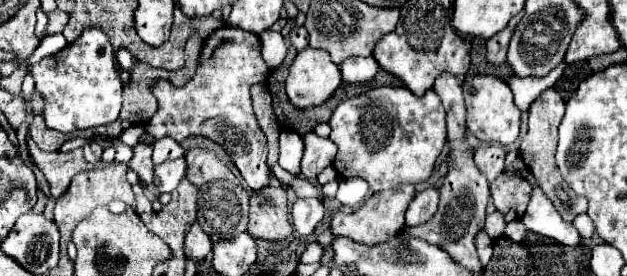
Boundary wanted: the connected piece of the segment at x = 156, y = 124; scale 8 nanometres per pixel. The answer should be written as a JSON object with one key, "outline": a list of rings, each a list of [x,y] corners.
{"outline":[[[225,25],[203,41],[195,75],[187,81],[187,85],[175,87],[165,79],[155,79],[149,83],[149,91],[159,101],[159,109],[145,129],[153,139],[173,137],[181,143],[187,137],[201,135],[219,143],[241,171],[245,183],[257,191],[269,185],[265,163],[267,143],[261,127],[257,125],[249,91],[253,85],[261,83],[267,73],[269,67],[261,57],[261,39],[249,31]]]}

